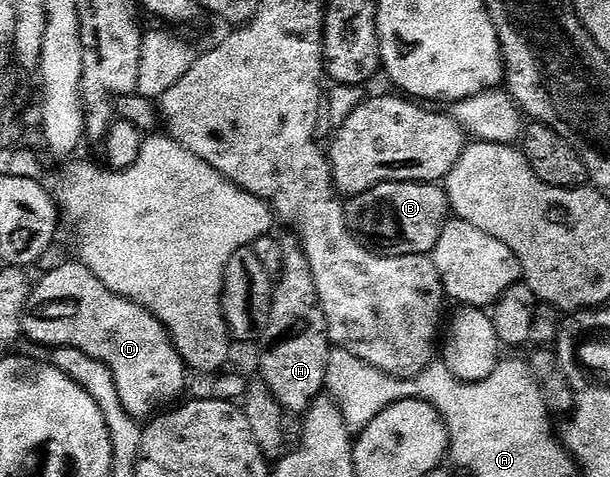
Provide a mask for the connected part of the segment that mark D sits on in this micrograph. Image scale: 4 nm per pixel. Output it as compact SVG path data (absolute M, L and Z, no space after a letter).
M77 259L58 271L57 289L53 289L51 278L42 279L41 297L45 300L41 310L38 313L30 312L25 318L23 337L26 342L34 341L37 345L49 345L48 347L79 347L79 351L91 355L93 359L99 359L115 375L115 385L119 387L119 399L123 399L123 407L127 407L129 414L135 418L152 418L162 407L172 406L178 400L176 397L185 389L187 366L177 348L173 346L173 340L169 338L169 330L155 314L149 313L142 305L119 296L118 293L112 293L86 265Z

